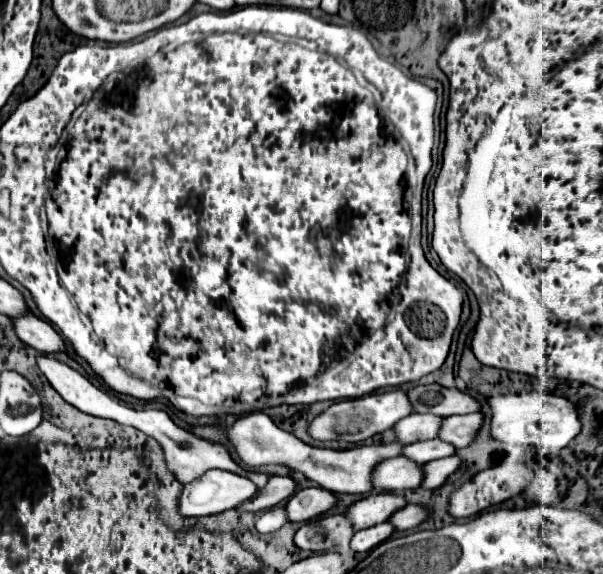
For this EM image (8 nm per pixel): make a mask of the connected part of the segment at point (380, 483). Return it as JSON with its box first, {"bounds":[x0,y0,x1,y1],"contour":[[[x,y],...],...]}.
{"bounds":[372,457,420,491],"contour":[[[392,457],[380,461],[372,471],[374,491],[406,491],[420,485],[420,465],[406,457]]]}

